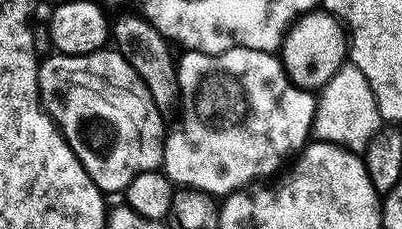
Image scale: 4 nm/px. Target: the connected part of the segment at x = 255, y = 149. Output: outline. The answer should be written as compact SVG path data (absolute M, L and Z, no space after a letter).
M234 47L220 55L188 50L182 54L177 59L179 90L184 96L191 95L195 124L187 135L191 147L184 149L183 159L179 159L177 148L166 148L162 170L172 183L195 187L207 195L226 197L232 191L244 190L256 181L274 176L288 160L298 156L312 134L317 99L310 90L303 90L291 82L283 64L272 52Z

